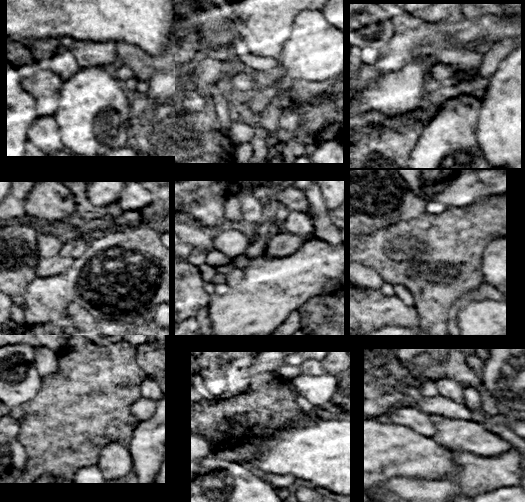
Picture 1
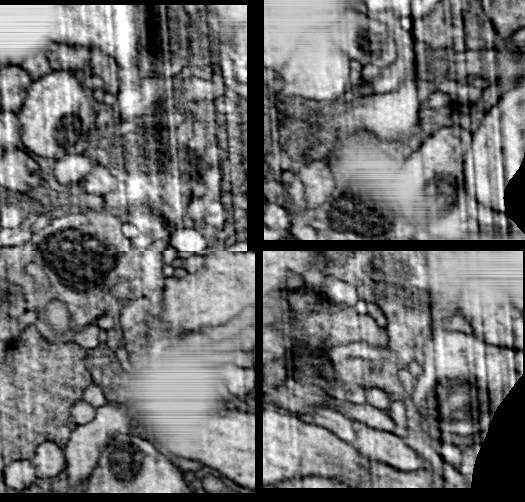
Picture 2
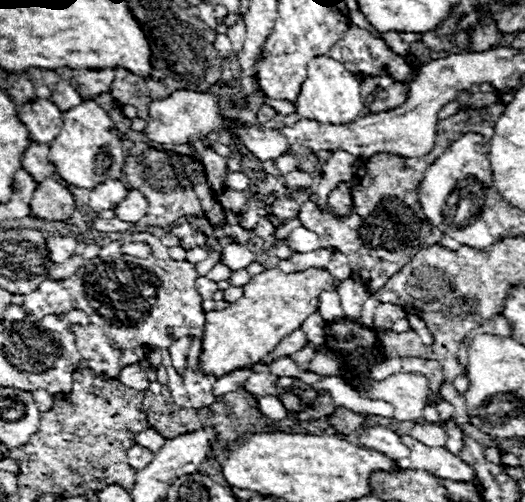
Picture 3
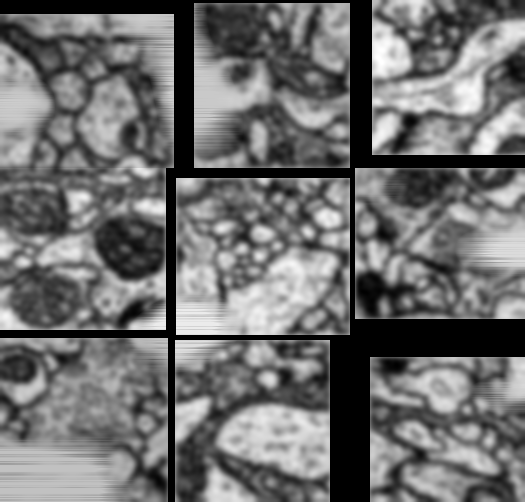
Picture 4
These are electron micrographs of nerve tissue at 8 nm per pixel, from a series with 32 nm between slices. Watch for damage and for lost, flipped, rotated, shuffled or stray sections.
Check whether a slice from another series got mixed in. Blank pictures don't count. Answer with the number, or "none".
none

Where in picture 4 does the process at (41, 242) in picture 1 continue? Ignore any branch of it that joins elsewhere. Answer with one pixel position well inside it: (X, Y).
(77, 201)

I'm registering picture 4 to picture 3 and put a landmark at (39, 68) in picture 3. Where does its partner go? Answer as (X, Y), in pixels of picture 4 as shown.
(69, 39)

